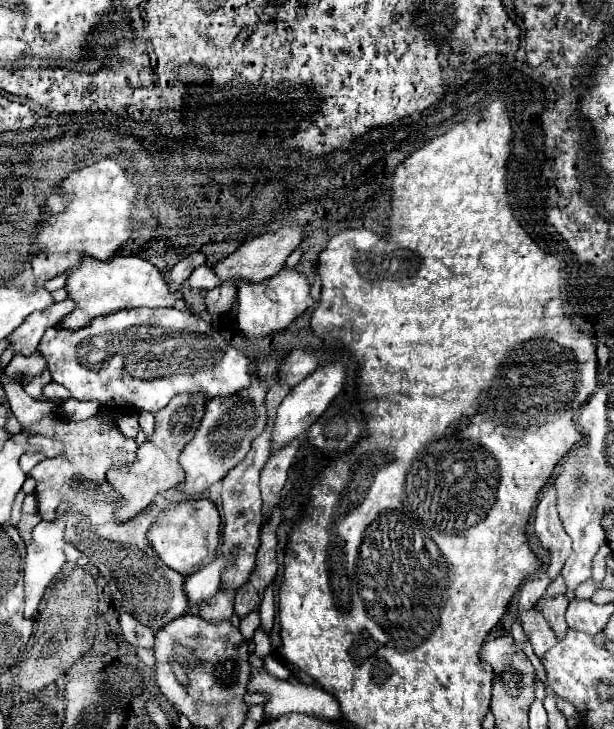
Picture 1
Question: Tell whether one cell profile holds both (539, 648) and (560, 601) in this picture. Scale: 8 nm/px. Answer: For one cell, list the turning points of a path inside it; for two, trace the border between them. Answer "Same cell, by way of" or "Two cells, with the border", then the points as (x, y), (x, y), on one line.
Two cells, with the border (536, 609), (543, 613), (547, 624), (550, 624), (551, 630), (558, 635), (558, 641)

